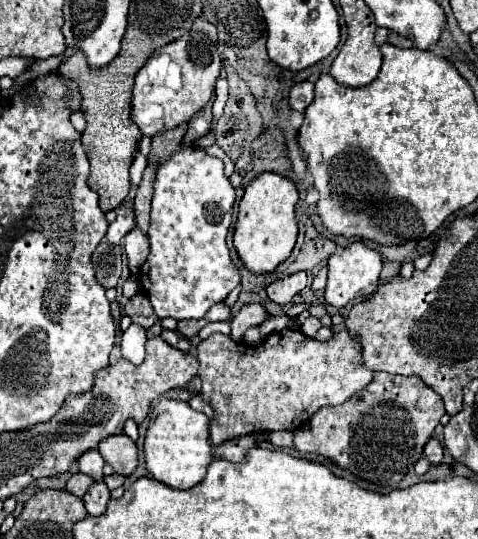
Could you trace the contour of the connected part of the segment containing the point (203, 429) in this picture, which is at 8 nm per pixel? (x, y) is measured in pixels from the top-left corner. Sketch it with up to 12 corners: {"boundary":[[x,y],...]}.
{"boundary":[[161,399],[145,437],[147,471],[173,489],[213,461],[209,419]]}

